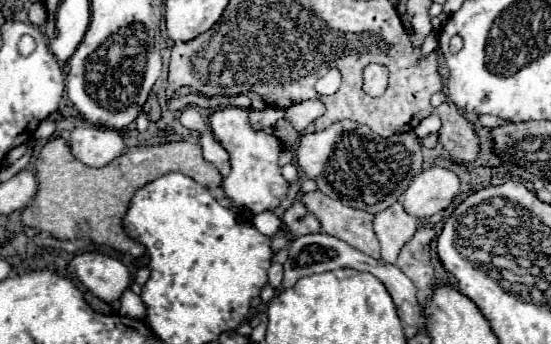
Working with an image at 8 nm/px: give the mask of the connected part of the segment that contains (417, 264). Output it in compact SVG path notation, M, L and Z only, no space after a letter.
M421 226L415 232L415 236L403 246L399 260L395 264L417 286L419 304L425 304L425 300L431 296L431 288L435 280L435 270L429 254L429 244L433 238L435 238L435 228Z

